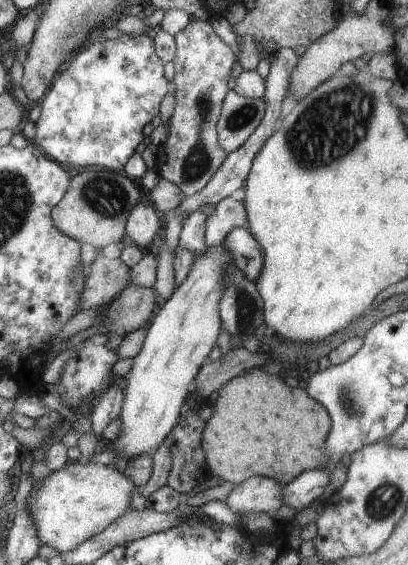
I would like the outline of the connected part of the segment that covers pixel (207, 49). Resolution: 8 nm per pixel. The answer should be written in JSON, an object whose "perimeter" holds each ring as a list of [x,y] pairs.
{"perimeter":[[[193,19],[181,31],[174,35],[176,50],[172,59],[174,65],[173,97],[175,101],[172,115],[168,118],[167,125],[169,134],[159,149],[159,161],[155,168],[158,176],[169,183],[174,183],[184,197],[195,195],[203,189],[213,173],[219,169],[228,152],[220,146],[219,132],[216,122],[219,121],[220,110],[223,107],[225,93],[227,91],[227,77],[229,69],[235,61],[235,55],[231,53],[229,45],[223,43],[208,20]]]}

